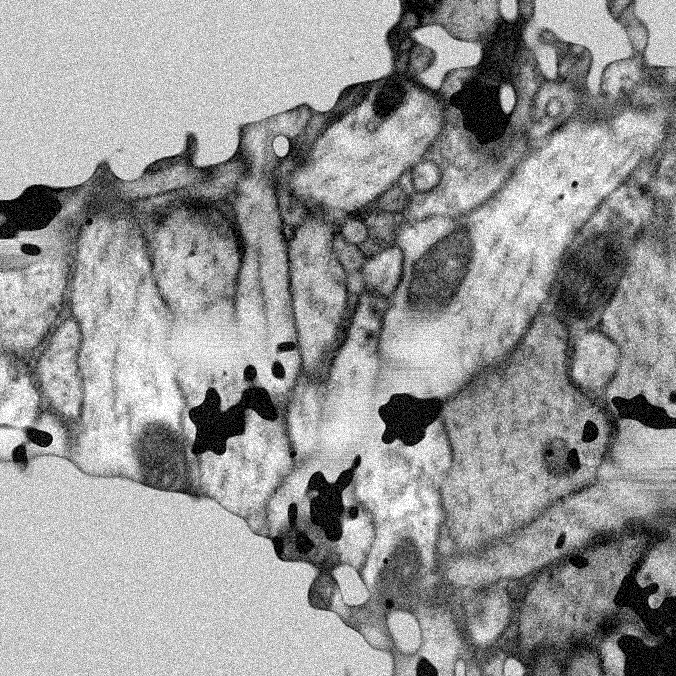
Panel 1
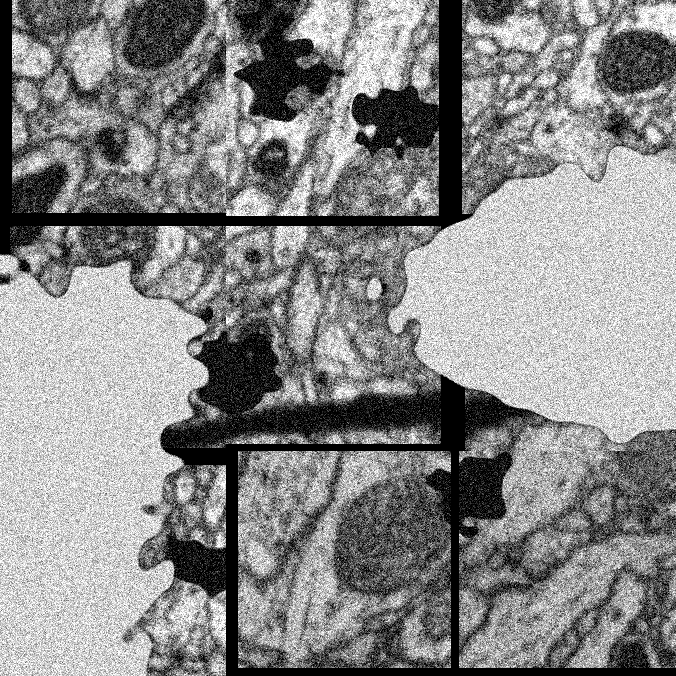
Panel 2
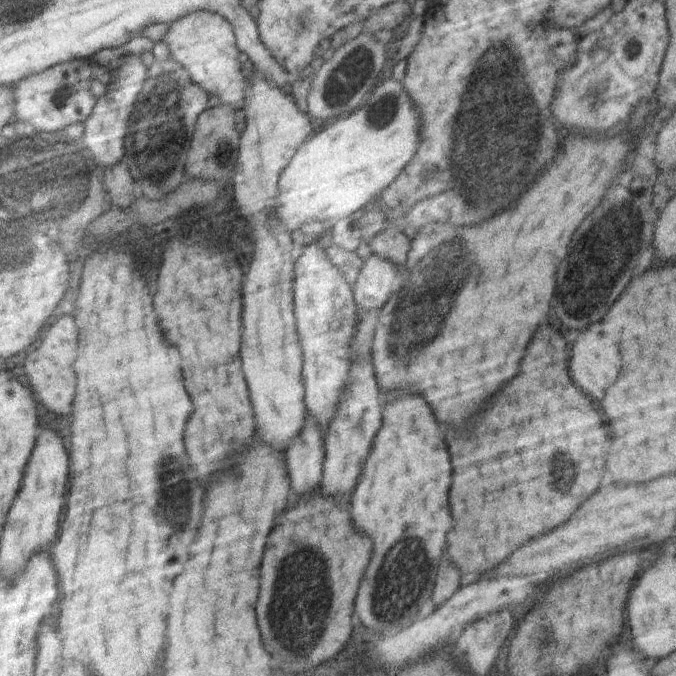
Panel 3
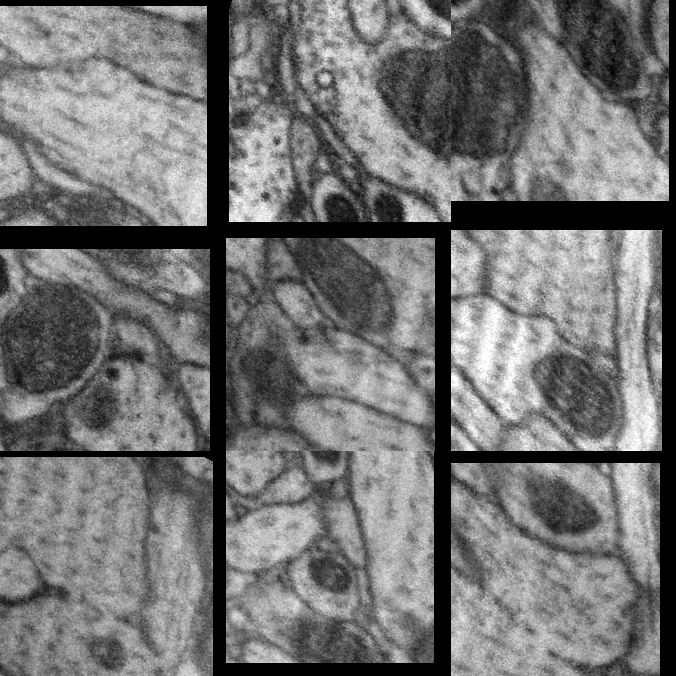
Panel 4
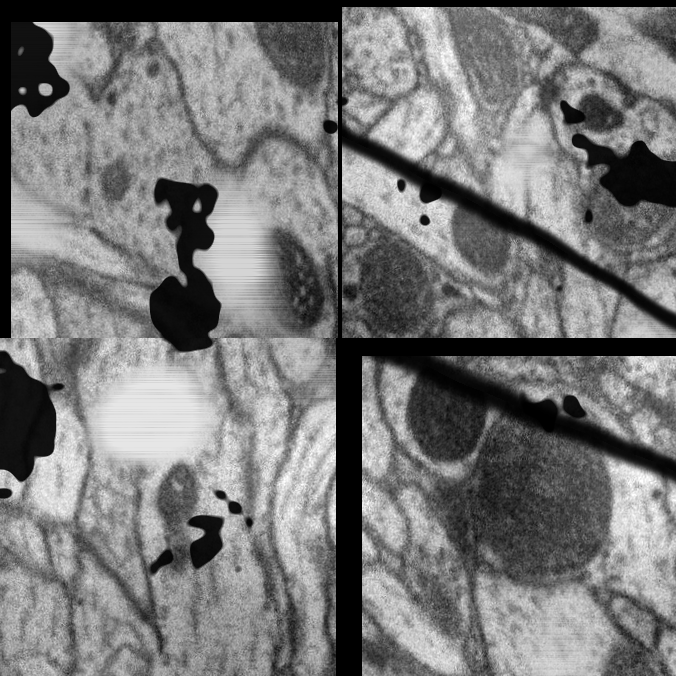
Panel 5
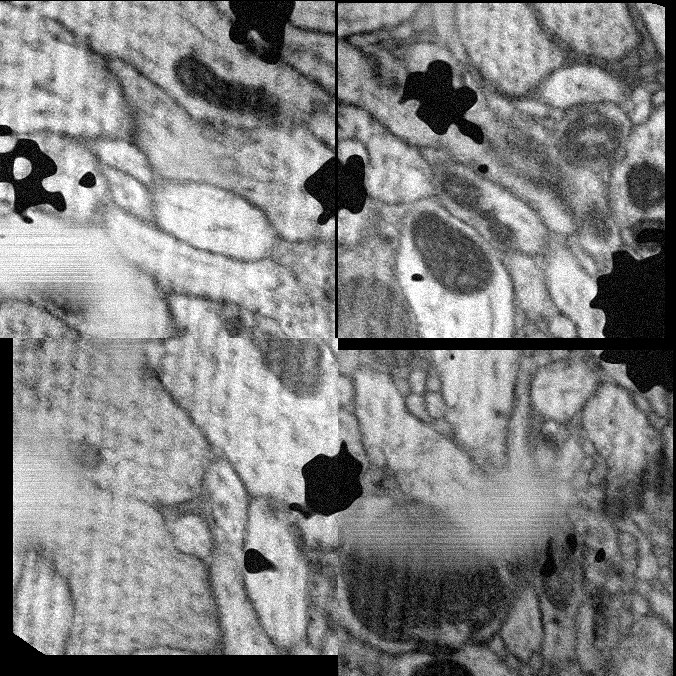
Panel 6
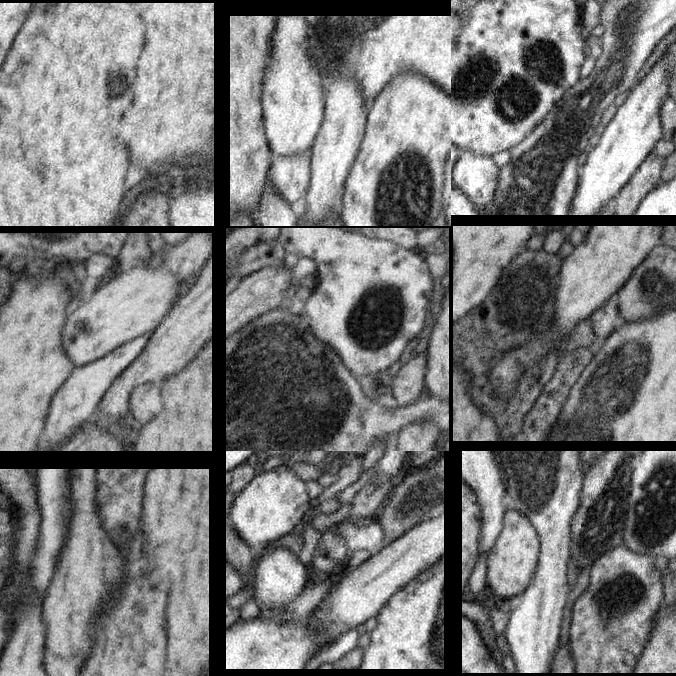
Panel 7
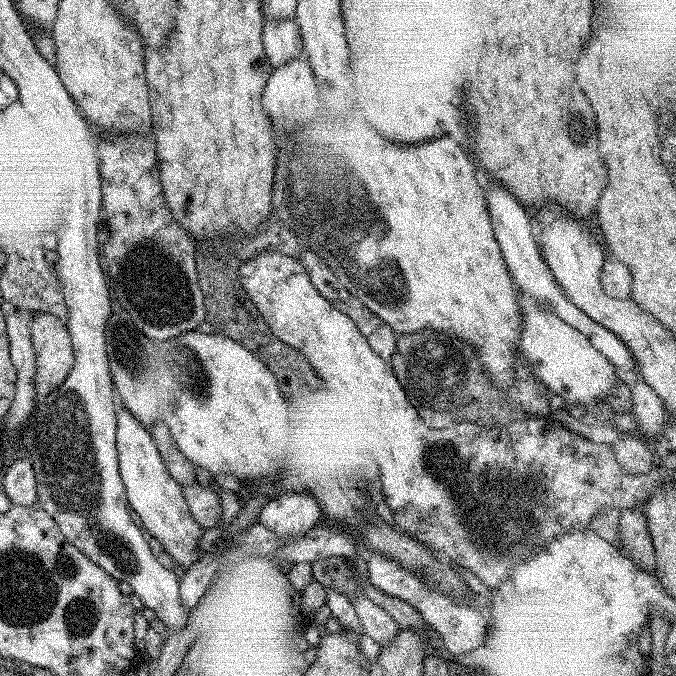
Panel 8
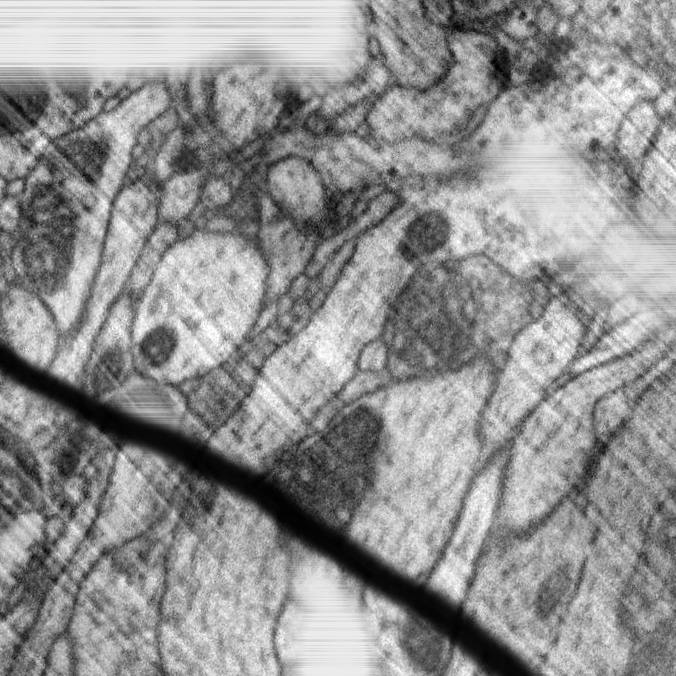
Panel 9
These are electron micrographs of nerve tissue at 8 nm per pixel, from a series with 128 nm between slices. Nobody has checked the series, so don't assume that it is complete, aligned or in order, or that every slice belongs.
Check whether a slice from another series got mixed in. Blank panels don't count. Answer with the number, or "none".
2

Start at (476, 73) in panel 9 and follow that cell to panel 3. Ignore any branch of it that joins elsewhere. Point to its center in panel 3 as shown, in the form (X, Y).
(48, 19)

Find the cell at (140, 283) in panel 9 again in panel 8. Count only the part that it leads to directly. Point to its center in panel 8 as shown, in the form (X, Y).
(185, 472)

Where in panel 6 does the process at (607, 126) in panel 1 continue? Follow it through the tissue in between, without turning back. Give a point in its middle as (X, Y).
(260, 383)

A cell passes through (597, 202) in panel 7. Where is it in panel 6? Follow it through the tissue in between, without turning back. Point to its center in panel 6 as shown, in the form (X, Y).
(577, 296)

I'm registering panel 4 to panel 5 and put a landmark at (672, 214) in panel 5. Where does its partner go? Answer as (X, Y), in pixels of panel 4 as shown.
(48, 380)

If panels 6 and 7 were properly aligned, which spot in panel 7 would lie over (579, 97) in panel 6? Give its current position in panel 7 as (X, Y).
(459, 204)

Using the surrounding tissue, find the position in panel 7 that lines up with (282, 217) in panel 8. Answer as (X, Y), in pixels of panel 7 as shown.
(287, 24)

